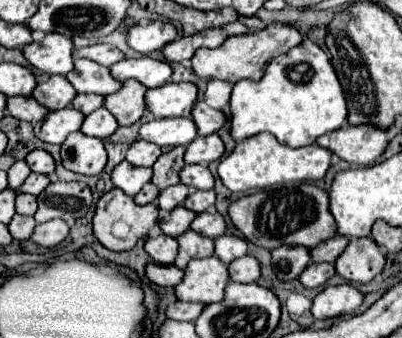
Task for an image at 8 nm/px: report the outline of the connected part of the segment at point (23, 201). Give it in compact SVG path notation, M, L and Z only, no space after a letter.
M17 192L17 214L33 216L37 210L37 198L25 192Z

